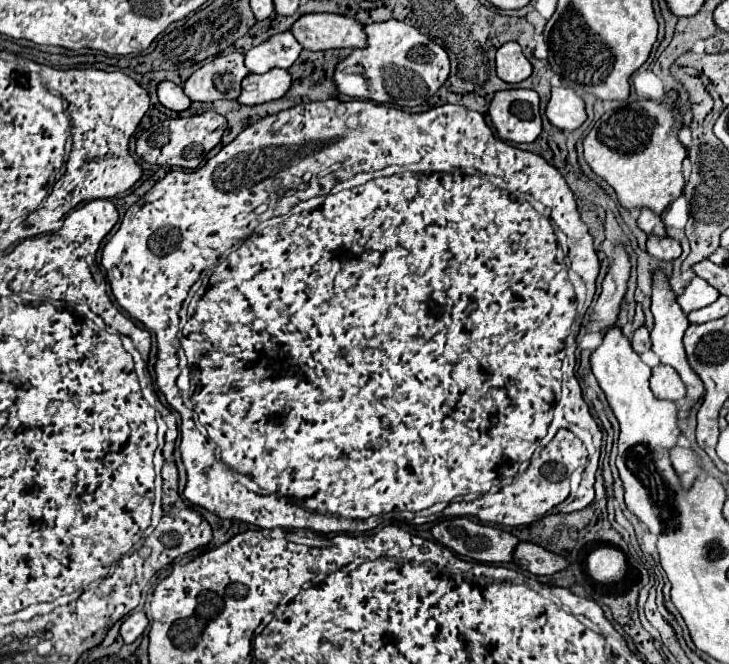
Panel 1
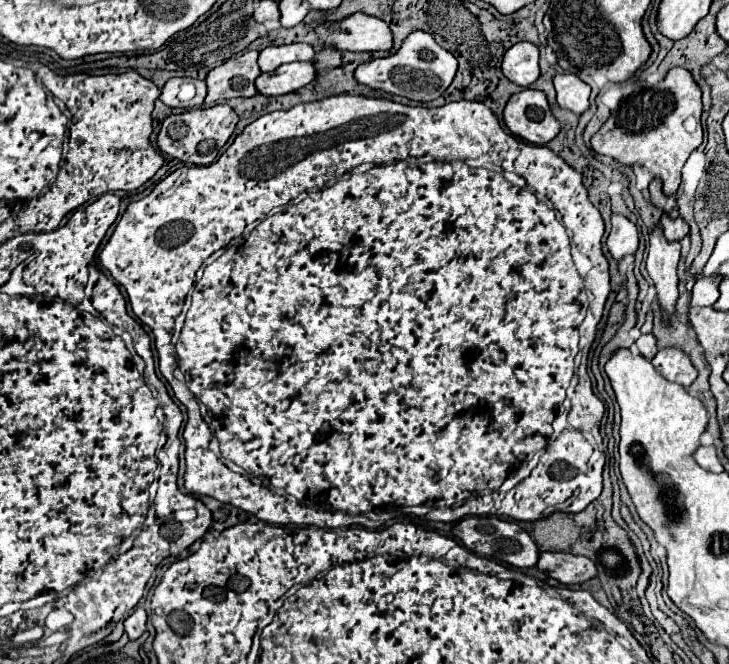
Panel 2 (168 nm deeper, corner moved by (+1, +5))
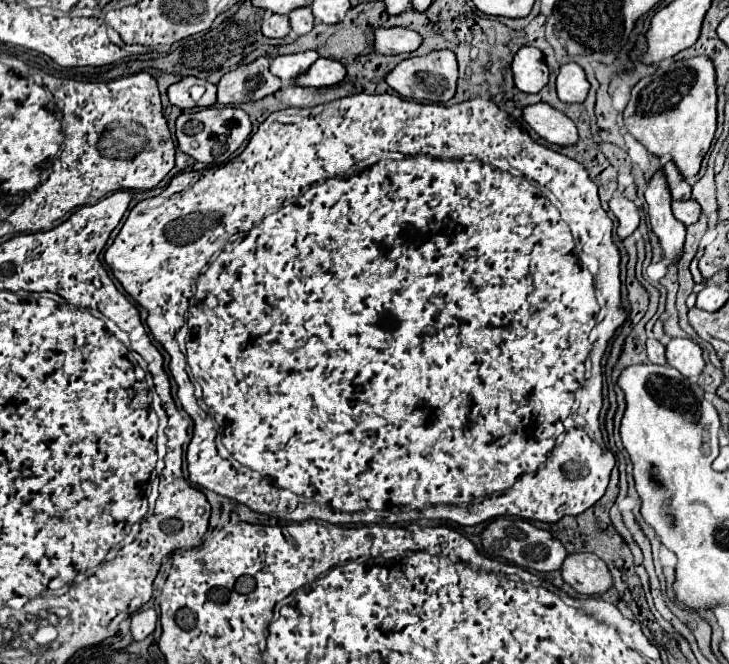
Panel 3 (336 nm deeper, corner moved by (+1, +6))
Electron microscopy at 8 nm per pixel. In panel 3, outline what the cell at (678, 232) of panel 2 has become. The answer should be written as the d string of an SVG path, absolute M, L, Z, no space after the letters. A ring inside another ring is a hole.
M693 199L681 201L681 203L673 201L671 209L673 209L675 219L681 221L683 225L693 225L693 223L697 223L697 221L699 221L699 215L701 215L701 207L699 207L699 203L695 203Z

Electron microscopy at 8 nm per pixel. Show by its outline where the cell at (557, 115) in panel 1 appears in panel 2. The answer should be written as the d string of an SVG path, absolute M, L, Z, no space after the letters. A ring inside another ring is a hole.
M557 74L553 82L557 90L557 102L561 108L567 108L575 114L583 114L589 108L591 88L577 74Z

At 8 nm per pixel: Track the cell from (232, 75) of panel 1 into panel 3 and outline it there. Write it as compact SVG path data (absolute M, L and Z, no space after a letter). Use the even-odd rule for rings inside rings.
M257 57L249 65L225 73L217 83L219 105L239 105L263 99L281 89L281 81L269 73L269 59Z

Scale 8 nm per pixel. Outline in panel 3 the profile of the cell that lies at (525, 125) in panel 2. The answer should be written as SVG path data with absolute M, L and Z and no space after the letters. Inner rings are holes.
M535 103L523 109L523 121L545 141L555 145L573 145L577 141L577 127L561 111L549 103Z

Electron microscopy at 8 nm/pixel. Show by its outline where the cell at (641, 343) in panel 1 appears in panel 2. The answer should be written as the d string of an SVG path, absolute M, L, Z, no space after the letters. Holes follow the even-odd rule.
M643 334L635 344L637 344L639 352L641 352L647 360L653 360L653 356L657 354L657 344L655 344L655 336L653 336L653 334Z

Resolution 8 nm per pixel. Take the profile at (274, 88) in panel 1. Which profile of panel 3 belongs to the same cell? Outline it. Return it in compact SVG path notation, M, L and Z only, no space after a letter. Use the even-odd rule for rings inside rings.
M319 57L305 73L297 75L293 79L293 83L301 85L301 87L327 87L327 85L339 83L343 77L345 77L343 63L339 63L335 59Z

